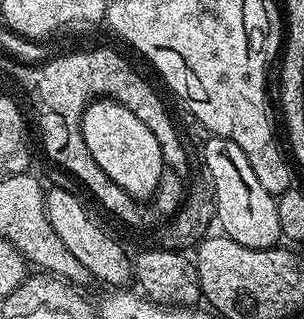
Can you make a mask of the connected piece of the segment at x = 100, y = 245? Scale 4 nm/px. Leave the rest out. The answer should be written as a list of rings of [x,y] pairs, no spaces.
[[[49,188],[44,194],[46,219],[54,227],[54,232],[66,243],[66,248],[78,259],[79,263],[90,271],[97,282],[108,285],[104,287],[124,287],[133,280],[130,253],[127,253],[106,230],[92,222],[84,205],[68,189]]]

